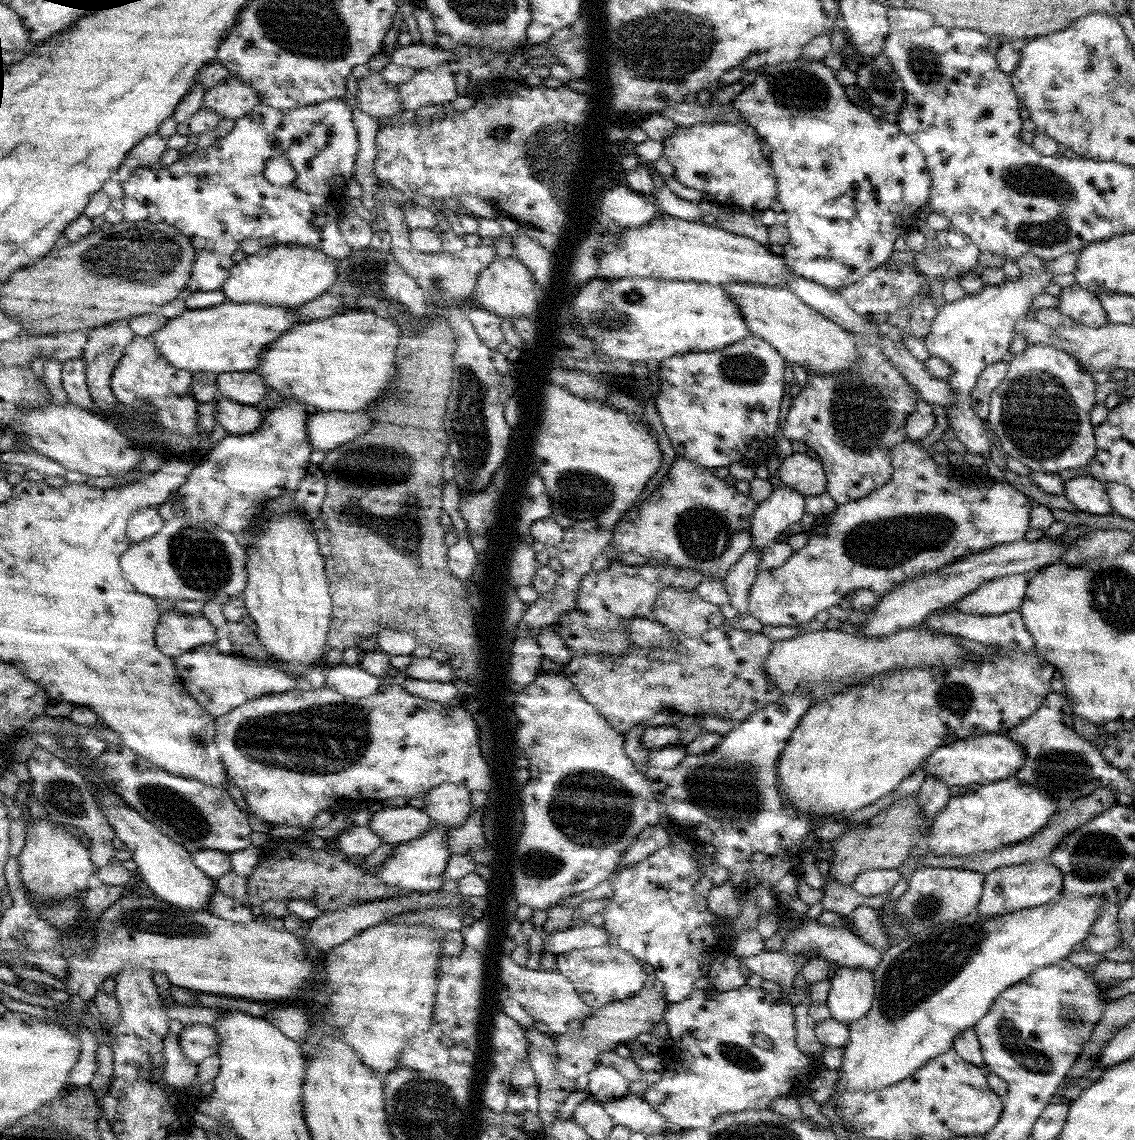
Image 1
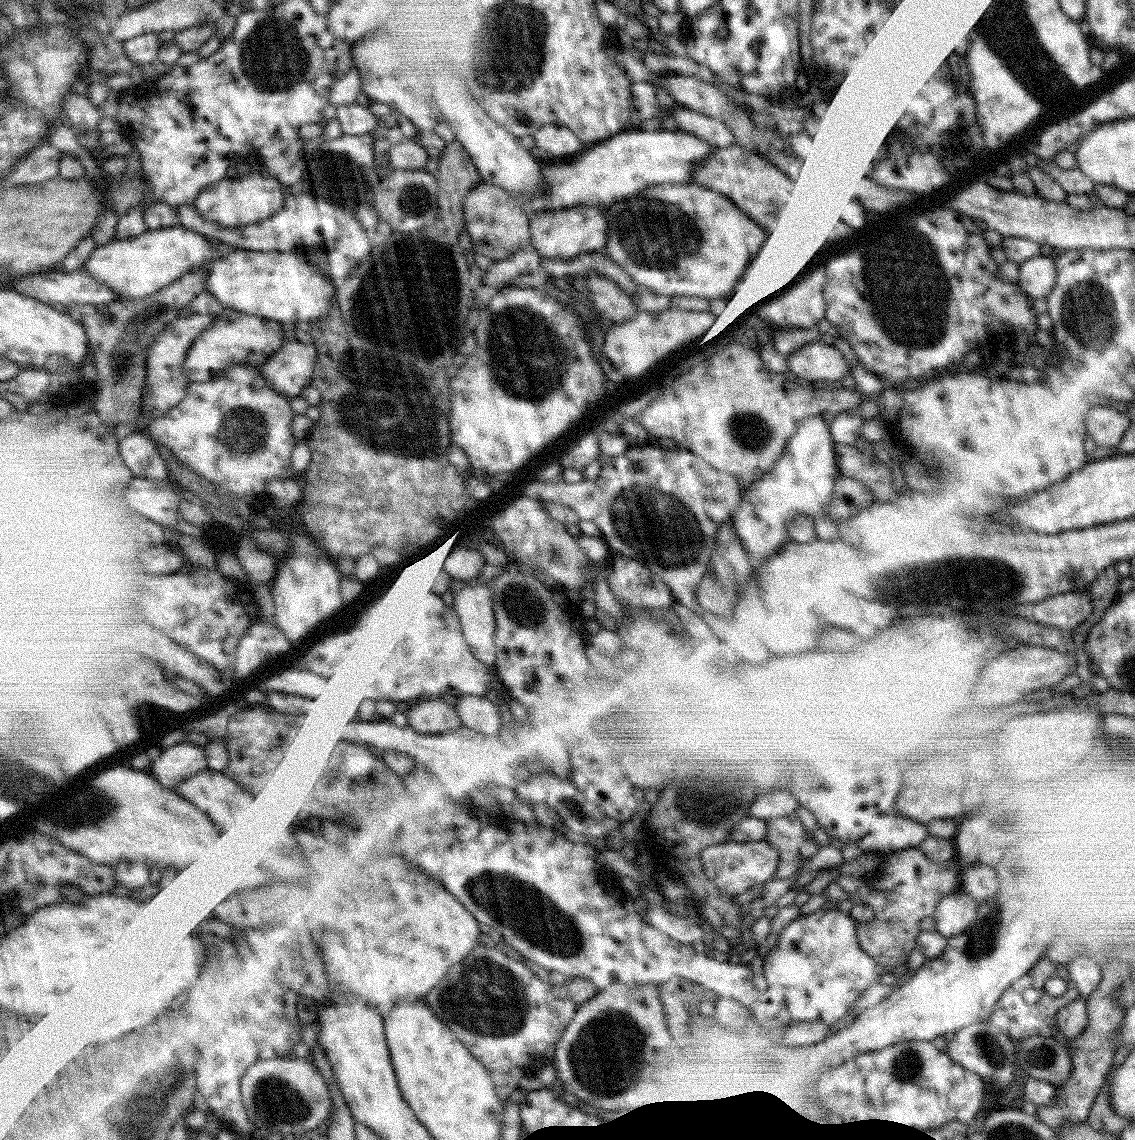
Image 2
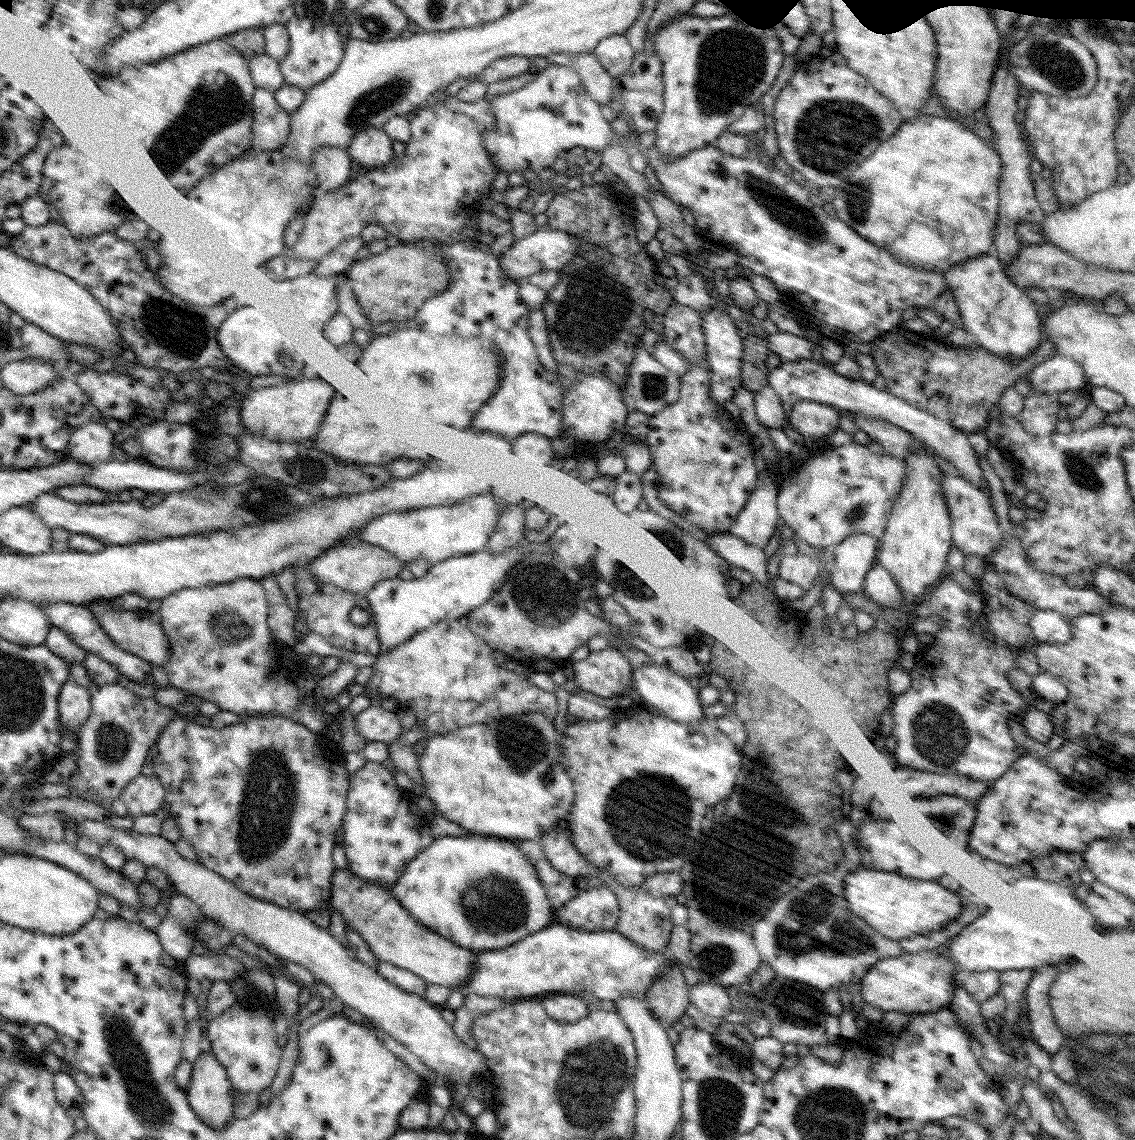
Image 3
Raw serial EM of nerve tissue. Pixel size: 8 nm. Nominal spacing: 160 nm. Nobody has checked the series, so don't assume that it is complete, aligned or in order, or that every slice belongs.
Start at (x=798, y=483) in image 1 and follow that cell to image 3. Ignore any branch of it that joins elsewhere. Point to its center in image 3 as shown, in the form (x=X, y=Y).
(x=377, y=724)

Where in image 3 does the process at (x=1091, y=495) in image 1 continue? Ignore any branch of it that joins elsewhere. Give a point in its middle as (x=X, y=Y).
(x=73, y=708)

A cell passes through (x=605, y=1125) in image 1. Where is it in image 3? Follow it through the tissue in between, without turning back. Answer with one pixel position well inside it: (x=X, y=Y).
(x=615, y=53)

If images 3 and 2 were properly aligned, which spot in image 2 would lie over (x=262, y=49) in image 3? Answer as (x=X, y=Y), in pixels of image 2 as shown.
(x=1082, y=998)

